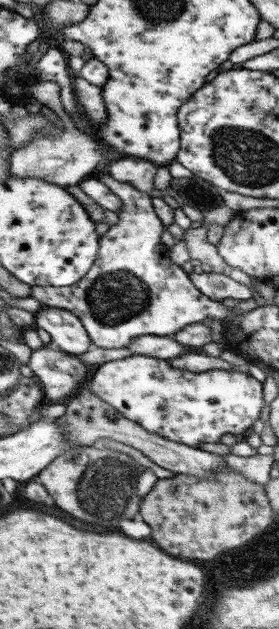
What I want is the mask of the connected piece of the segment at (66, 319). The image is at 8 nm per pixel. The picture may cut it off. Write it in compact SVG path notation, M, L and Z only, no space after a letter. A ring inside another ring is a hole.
M42 306L34 312L34 328L45 330L53 346L69 355L83 354L89 346L90 340L82 323L65 309Z

